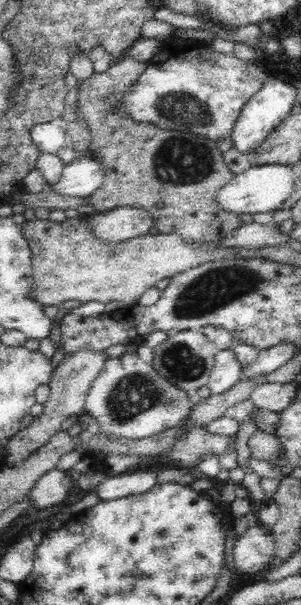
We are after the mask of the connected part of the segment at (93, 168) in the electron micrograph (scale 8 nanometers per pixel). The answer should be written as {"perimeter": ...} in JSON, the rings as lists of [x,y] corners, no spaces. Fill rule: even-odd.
{"perimeter":[[[75,158],[66,165],[56,184],[47,184],[45,190],[73,197],[90,196],[104,182],[104,168],[100,162],[89,158]]]}

